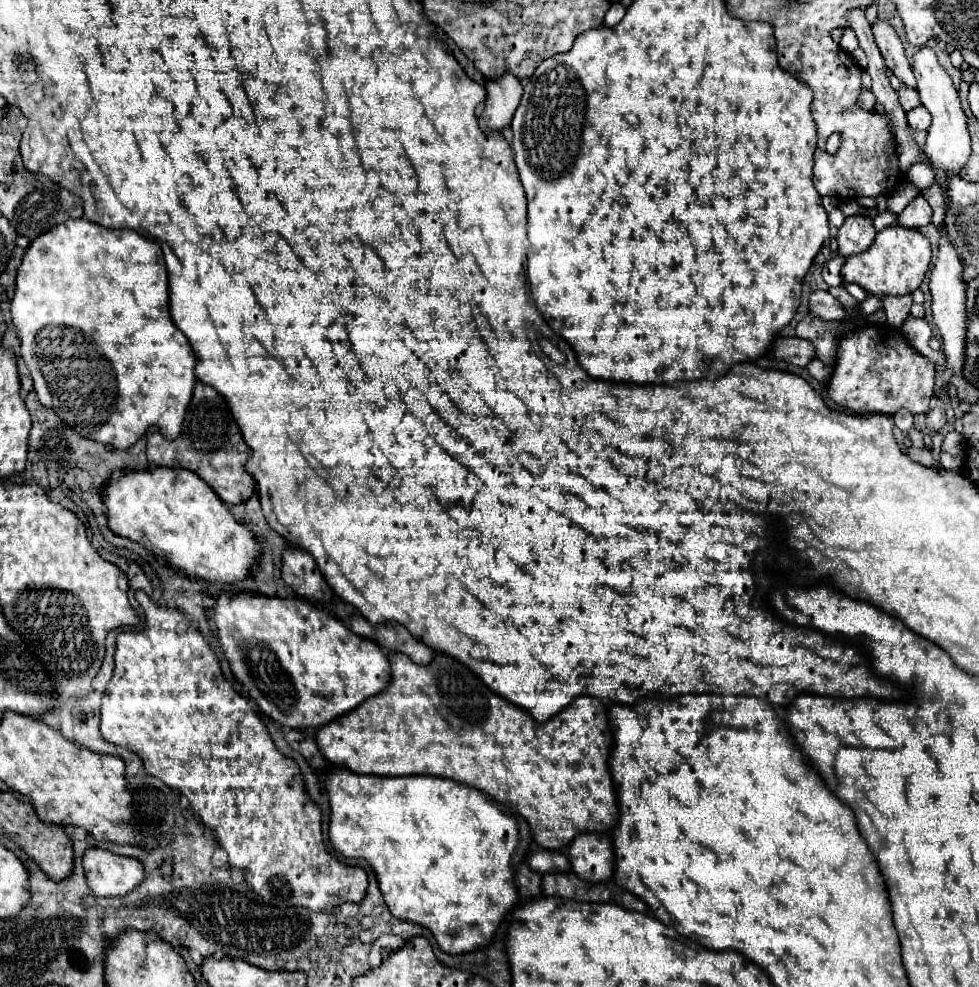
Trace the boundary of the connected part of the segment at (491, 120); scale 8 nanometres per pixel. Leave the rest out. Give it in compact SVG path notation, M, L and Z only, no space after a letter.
M503 75L497 81L489 81L485 111L479 117L479 127L485 133L511 127L513 113L521 101L521 93L523 87L515 75Z

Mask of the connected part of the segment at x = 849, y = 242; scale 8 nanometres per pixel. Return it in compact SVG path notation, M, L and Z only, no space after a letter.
M851 215L845 219L837 233L837 243L839 243L839 253L843 257L861 253L869 249L869 245L875 239L875 227L873 219L867 215Z

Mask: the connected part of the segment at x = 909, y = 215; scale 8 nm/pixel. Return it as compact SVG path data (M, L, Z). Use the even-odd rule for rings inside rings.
M917 195L917 197L905 207L905 211L899 215L899 225L917 229L917 227L923 227L923 225L931 223L931 217L933 217L931 205L927 203L927 199L925 199L923 195Z

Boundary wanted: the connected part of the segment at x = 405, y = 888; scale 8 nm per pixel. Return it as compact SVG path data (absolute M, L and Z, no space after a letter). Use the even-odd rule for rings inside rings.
M333 767L329 771L325 771L321 775L321 783L323 789L329 795L329 807L331 807L331 817L329 817L329 841L331 847L341 853L343 857L349 859L365 859L379 881L379 889L385 897L385 903L391 911L391 915L395 915L397 919L407 919L411 923L419 923L423 927L427 927L439 947L445 953L465 953L465 951L473 951L477 947L483 947L491 941L499 921L503 919L503 915L507 911L511 911L517 905L517 889L513 883L513 873L517 869L517 865L521 863L521 859L527 855L527 851L533 847L533 837L529 833L529 825L521 815L509 815L505 813L501 807L497 807L497 803L483 791L477 791L475 787L469 787L465 783L453 781L453 779L445 779L445 777L431 777L431 775L405 775L405 777L379 777L379 775L361 775L361 773L353 773L351 769L339 769Z

